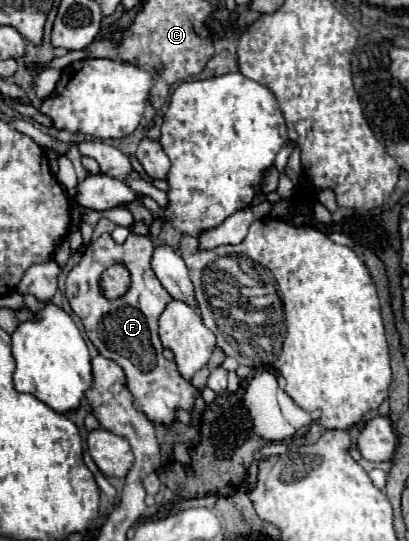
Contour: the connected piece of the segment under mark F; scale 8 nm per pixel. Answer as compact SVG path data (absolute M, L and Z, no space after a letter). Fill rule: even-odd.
M133 230L123 244L117 244L111 234L103 234L83 252L81 262L69 272L65 286L67 300L73 312L81 318L87 338L101 356L117 362L123 368L127 388L135 396L135 406L143 410L149 420L169 424L175 418L177 408L191 410L195 388L179 376L175 362L169 362L163 356L163 344L157 336L157 316L161 316L171 296L151 270L151 254L153 242L147 236L135 234ZM115 264L123 264L131 272L131 288L123 296L107 300L101 290L101 274ZM159 390L163 390L161 396L157 396Z

